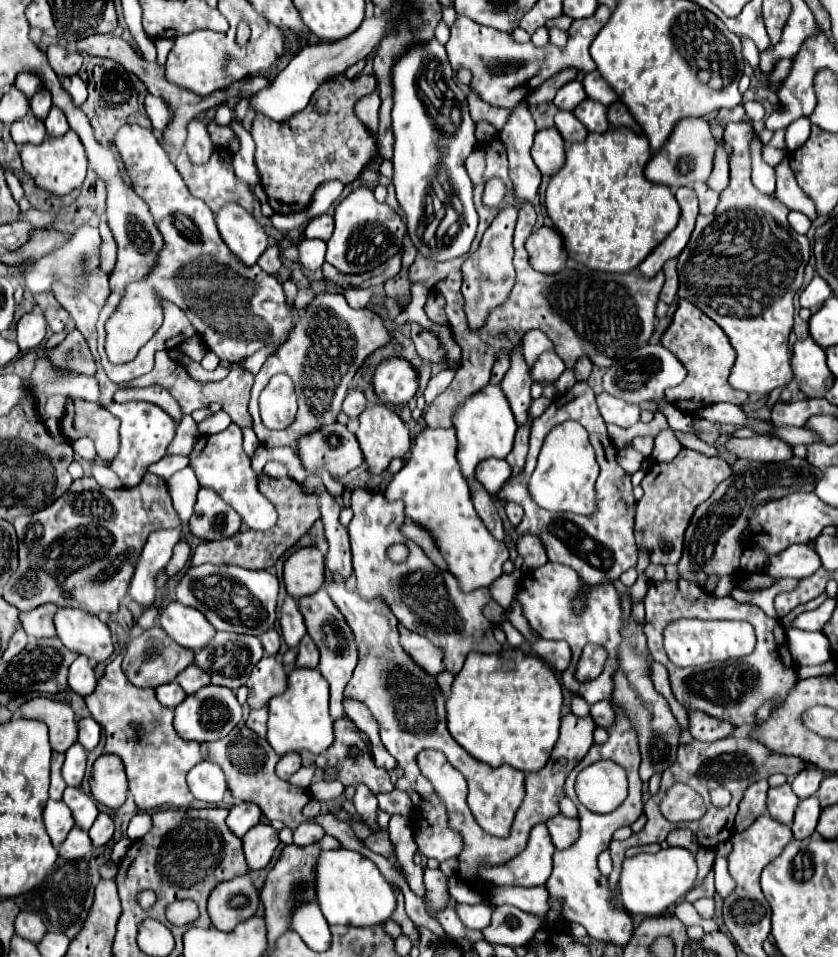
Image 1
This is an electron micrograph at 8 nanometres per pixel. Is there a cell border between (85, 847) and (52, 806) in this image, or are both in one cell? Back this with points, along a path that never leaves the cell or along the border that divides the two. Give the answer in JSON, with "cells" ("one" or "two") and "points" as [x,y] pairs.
{"cells":"two","points":[[58,849],[59,846],[67,839],[68,833],[71,831],[71,828],[73,828],[73,826],[76,825]]}

